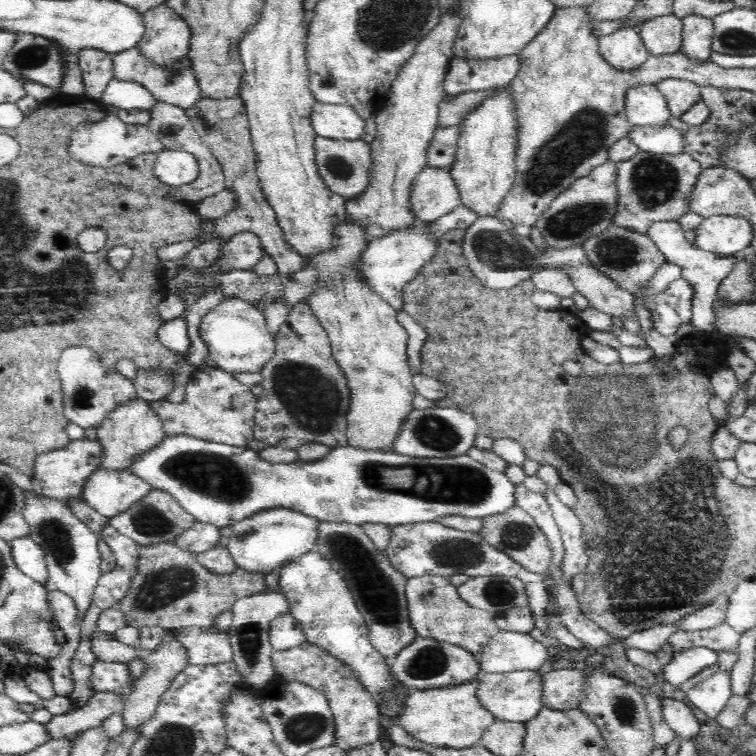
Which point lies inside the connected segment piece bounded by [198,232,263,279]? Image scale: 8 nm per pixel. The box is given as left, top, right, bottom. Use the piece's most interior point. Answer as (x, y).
(243, 252)

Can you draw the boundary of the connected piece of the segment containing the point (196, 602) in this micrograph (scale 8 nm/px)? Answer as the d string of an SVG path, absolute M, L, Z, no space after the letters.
M174 541L159 542L140 545L135 573L117 608L124 617L126 627L134 629L216 629L221 615L232 611L236 602L264 590L264 574L252 574L236 568L232 574L220 576L204 568L194 555L178 548Z

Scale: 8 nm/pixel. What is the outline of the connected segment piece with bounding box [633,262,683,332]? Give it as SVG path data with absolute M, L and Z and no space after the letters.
M666 262L645 283L642 283L639 290L633 294L635 314L637 314L642 332L653 329L650 320L651 314L648 307L646 307L646 300L652 298L652 296L662 294L670 284L680 280L682 274L683 269L678 264Z

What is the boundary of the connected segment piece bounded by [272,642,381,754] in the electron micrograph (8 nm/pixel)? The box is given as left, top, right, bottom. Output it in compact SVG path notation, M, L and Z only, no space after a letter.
M306 642L294 649L275 651L272 662L279 678L312 686L328 699L335 722L333 744L340 751L348 754L379 742L381 709L360 682L352 677L348 666L341 665L326 651Z

